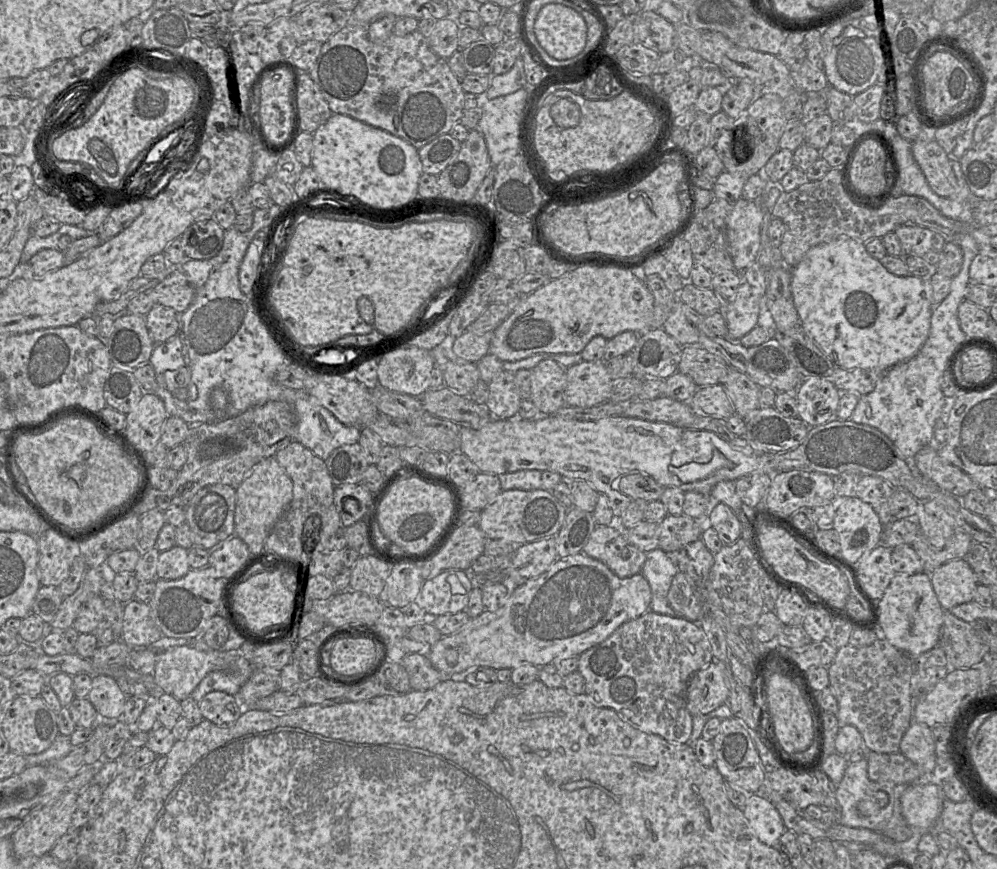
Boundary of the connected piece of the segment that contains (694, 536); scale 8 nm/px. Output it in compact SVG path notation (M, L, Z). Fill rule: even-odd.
M667 515L659 523L659 548L669 554L701 539L703 524L686 515Z

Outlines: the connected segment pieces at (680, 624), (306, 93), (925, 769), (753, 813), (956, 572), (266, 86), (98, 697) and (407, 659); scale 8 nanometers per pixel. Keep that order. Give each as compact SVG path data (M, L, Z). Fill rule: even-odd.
M649 610L625 622L607 639L580 654L577 671L585 680L585 694L596 704L613 709L645 733L658 735L671 743L690 743L693 715L687 709L687 686L691 677L713 660L710 642L699 623Z
M301 72L297 91L300 130L314 133L333 114L323 94L308 72Z
M913 721L901 739L899 752L915 763L923 775L931 775L936 767L935 742L931 728Z
M750 794L742 810L754 834L767 846L773 846L786 830L778 810L760 794Z
M957 559L941 565L930 574L930 578L944 611L974 600L978 582L965 559Z
M285 69L268 74L256 98L260 101L262 126L268 139L278 146L288 144L297 132L294 75Z
M100 674L92 677L87 699L93 704L100 718L120 720L127 697L115 678Z
M423 652L410 653L401 660L401 663L408 672L412 690L432 688L445 677Z

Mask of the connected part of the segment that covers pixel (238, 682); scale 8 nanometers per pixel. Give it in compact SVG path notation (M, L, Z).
M246 658L236 659L234 663L230 663L228 671L214 671L207 674L190 697L199 702L212 691L236 695L242 684L251 676L253 668Z

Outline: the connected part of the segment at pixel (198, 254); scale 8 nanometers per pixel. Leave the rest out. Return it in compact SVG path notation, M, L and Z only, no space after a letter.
M214 218L190 225L162 252L170 266L179 266L188 260L207 260L222 248L225 230Z

